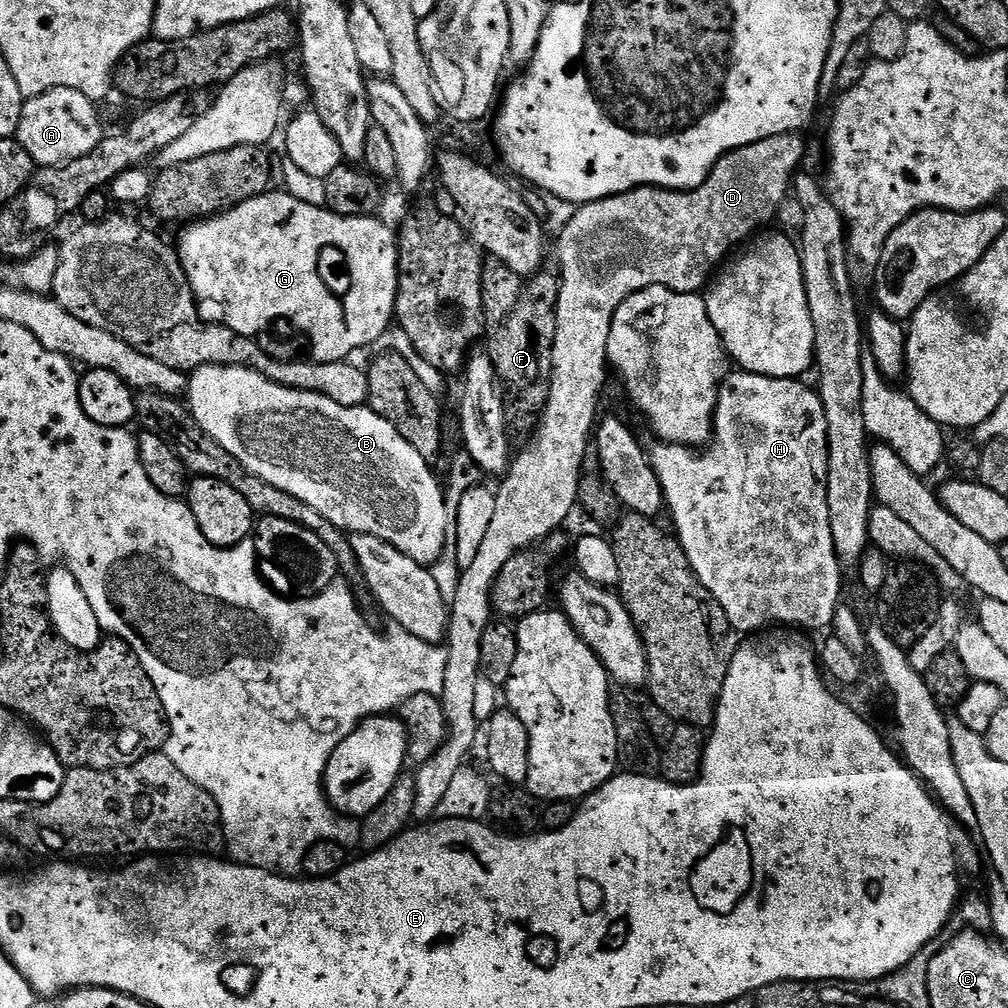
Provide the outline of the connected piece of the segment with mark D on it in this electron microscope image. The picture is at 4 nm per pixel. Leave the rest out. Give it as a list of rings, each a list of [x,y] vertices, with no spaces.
[[[787,132],[728,152],[712,167],[711,174],[706,182],[702,182],[702,186],[686,192],[645,186],[579,205],[574,218],[559,229],[560,293],[556,307],[556,337],[552,347],[552,378],[548,381],[550,394],[544,412],[531,433],[532,441],[525,446],[524,453],[521,456],[519,453],[509,464],[501,479],[504,481],[500,488],[495,489],[494,518],[490,518],[486,538],[482,538],[482,547],[478,550],[474,563],[460,573],[458,590],[455,591],[448,615],[446,678],[439,694],[448,738],[438,754],[415,769],[414,817],[417,821],[428,822],[435,817],[454,774],[465,767],[467,760],[464,759],[476,744],[478,723],[474,716],[474,693],[481,678],[482,634],[486,634],[486,626],[494,620],[492,587],[498,574],[502,572],[502,566],[506,566],[506,562],[510,562],[510,558],[514,558],[518,552],[539,545],[553,532],[563,529],[564,519],[571,514],[572,508],[574,512],[577,507],[580,467],[598,423],[596,411],[600,408],[600,391],[604,388],[608,372],[610,376],[608,339],[618,306],[622,306],[622,302],[630,298],[630,294],[650,286],[662,286],[675,292],[699,293],[713,279],[718,266],[725,263],[729,255],[727,252],[735,244],[743,245],[775,221],[778,206],[789,199],[798,172],[796,167],[804,160],[804,138],[803,135]]]

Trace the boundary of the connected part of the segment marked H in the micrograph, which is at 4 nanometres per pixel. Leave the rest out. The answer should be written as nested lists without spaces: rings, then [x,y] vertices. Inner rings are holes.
[[[743,370],[733,371],[725,376],[723,384],[720,385],[714,431],[707,447],[697,451],[692,446],[656,442],[656,445],[650,448],[650,463],[658,474],[658,482],[664,491],[667,511],[669,513],[672,511],[672,520],[676,523],[674,535],[684,547],[692,572],[700,579],[702,586],[710,590],[718,606],[722,606],[732,627],[740,634],[756,634],[769,626],[791,626],[796,630],[827,629],[832,623],[837,608],[842,604],[840,600],[842,569],[834,550],[834,534],[830,530],[830,514],[828,513],[828,423],[819,391],[815,387],[807,388],[806,385],[800,383],[804,382],[796,378],[779,380]]]

